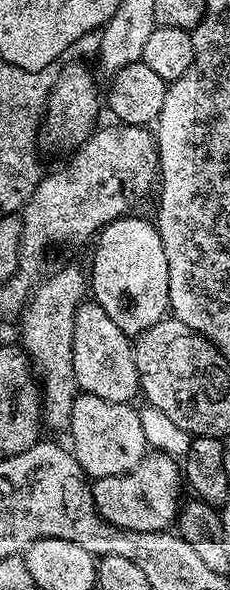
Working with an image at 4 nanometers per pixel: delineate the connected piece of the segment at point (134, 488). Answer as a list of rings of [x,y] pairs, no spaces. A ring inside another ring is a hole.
[[[151,451],[144,455],[136,467],[123,475],[123,499],[119,499],[123,507],[101,507],[98,512],[103,519],[125,531],[168,530],[178,518],[183,491],[185,495],[185,480],[176,456]]]

